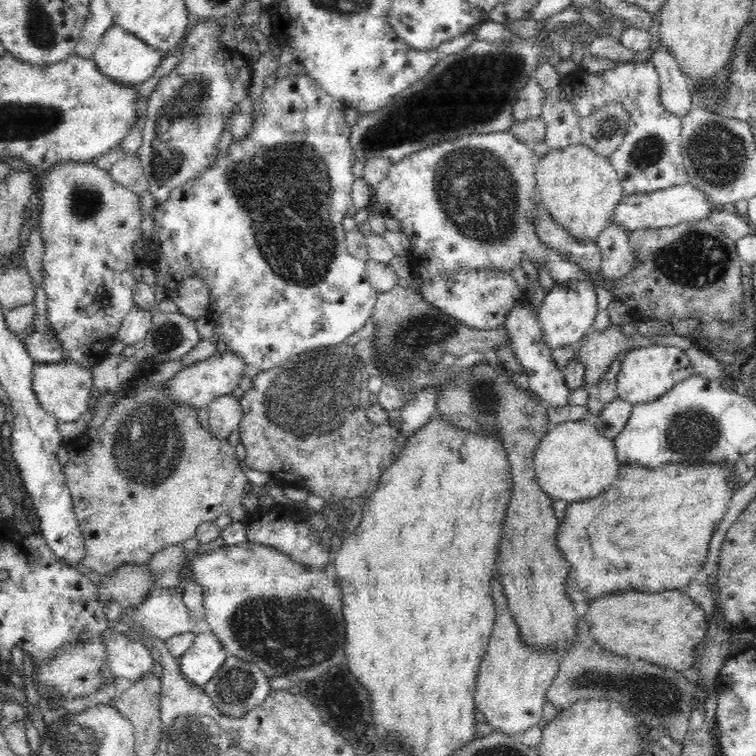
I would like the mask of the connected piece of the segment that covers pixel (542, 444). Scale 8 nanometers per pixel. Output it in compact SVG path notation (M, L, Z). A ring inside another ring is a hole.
M586 420L551 426L537 444L533 463L540 488L550 498L564 499L569 503L601 495L616 480L622 465L613 439L602 434L594 422Z

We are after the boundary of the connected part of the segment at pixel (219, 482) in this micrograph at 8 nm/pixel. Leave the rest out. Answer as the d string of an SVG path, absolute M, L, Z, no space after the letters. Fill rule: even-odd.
M145 375L137 376L135 381L130 385L130 392L137 393L133 397L126 397L118 401L110 410L110 415L107 420L101 424L100 428L88 429L82 435L82 440L78 442L76 450L78 454L70 456L70 462L67 462L63 468L64 476L66 477L66 484L71 492L73 500L73 511L76 515L77 523L83 536L83 547L85 548L85 555L82 559L82 564L91 570L103 575L105 572L112 572L114 569L122 565L144 565L152 555L160 549L180 545L187 538L195 536L197 528L206 522L214 522L220 519L220 516L228 514L232 518L242 520L247 515L244 515L244 508L242 508L242 500L248 494L249 482L246 477L246 469L243 463L234 455L235 447L230 445L227 439L216 440L210 434L210 431L202 427L198 423L198 412L193 406L186 406L185 404L175 404L165 394L165 386L159 385L144 385Z

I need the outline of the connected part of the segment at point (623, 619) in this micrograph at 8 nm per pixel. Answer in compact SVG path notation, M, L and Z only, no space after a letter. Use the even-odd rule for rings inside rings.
M627 590L613 595L602 595L587 601L585 621L590 627L590 636L614 655L637 658L685 671L694 666L698 645L706 642L709 622L700 605L697 605L682 590L646 592Z

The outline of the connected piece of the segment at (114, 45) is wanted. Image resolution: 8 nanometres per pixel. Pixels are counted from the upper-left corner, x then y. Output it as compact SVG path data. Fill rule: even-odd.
M112 25L100 37L92 57L104 75L118 83L135 87L146 82L154 74L164 56L162 51L146 44L136 35L118 25Z

